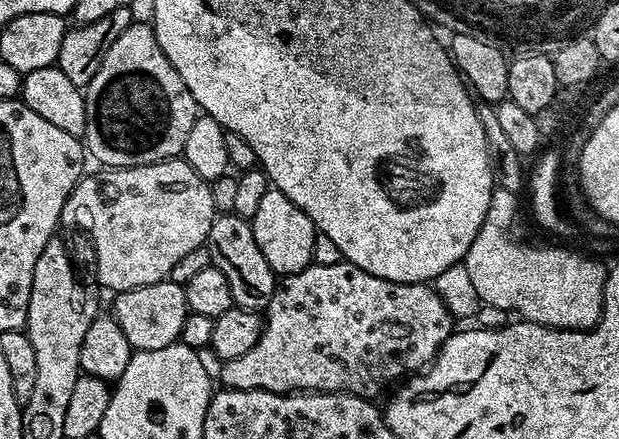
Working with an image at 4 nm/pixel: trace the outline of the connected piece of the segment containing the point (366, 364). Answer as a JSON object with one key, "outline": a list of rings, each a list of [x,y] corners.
{"outline":[[[347,260],[339,263],[327,263],[326,265],[310,264],[303,271],[290,273],[280,278],[277,289],[273,293],[273,298],[269,301],[269,307],[263,317],[263,328],[259,335],[259,343],[251,347],[251,351],[246,351],[244,355],[239,355],[239,359],[231,359],[224,362],[220,367],[220,384],[226,389],[242,389],[251,391],[252,389],[262,389],[272,393],[354,393],[356,397],[366,399],[377,399],[377,396],[385,388],[396,386],[402,379],[410,375],[416,375],[428,366],[429,362],[436,357],[443,347],[443,343],[455,331],[455,318],[449,314],[443,299],[425,283],[408,285],[398,281],[388,281],[382,277],[371,275],[363,271],[363,267],[352,265]]]}

